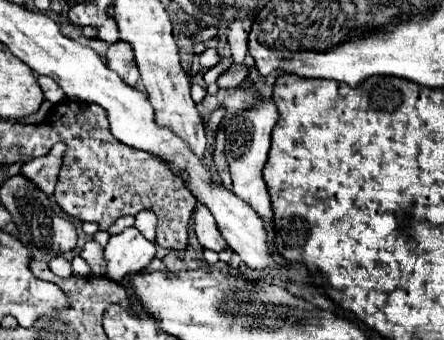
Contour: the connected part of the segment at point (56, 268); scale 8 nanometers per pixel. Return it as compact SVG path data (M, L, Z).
M53 257L49 261L49 269L57 275L57 277L71 277L73 271L71 271L71 261L67 261L65 257Z

